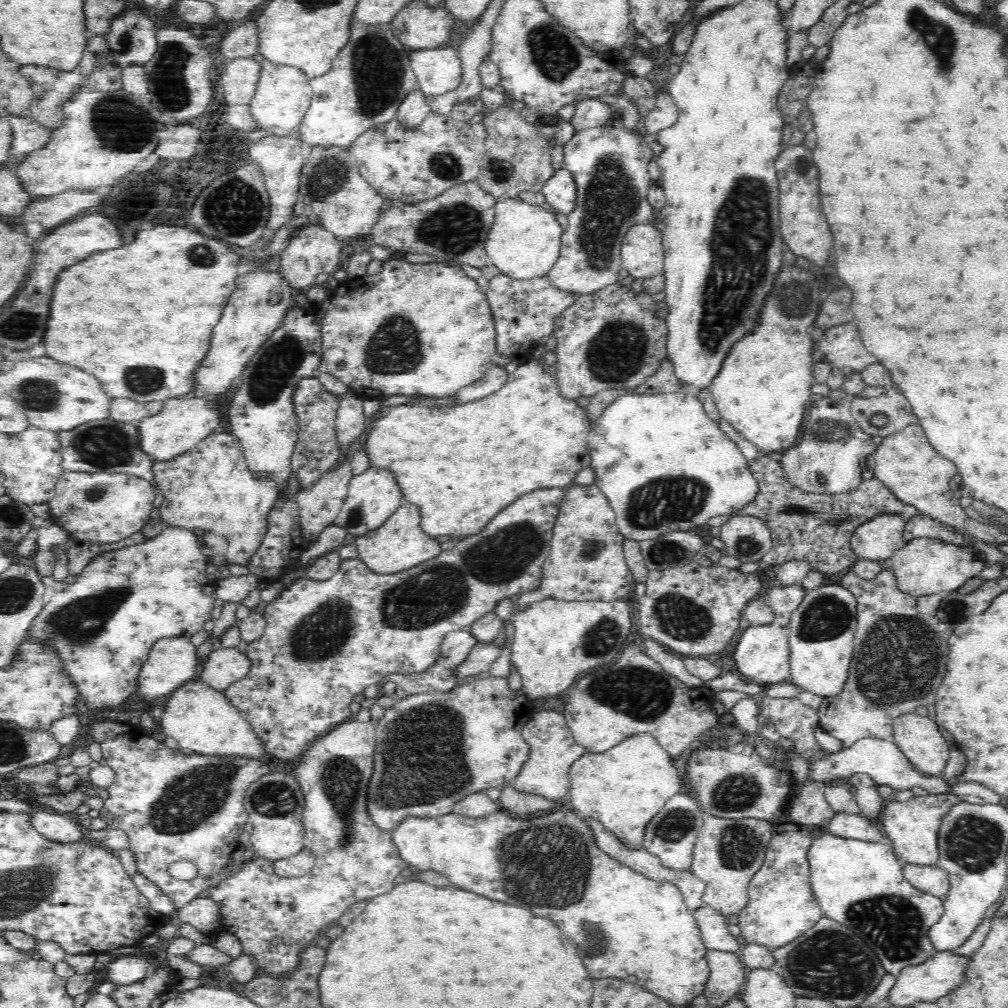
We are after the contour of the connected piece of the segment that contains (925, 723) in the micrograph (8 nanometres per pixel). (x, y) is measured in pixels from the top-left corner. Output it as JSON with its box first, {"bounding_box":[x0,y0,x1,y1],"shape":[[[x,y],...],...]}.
{"bounding_box":[891,714,952,775],"shape":[[[899,714],[891,720],[892,741],[907,756],[919,773],[942,775],[952,748],[939,732],[939,726],[927,716]]]}

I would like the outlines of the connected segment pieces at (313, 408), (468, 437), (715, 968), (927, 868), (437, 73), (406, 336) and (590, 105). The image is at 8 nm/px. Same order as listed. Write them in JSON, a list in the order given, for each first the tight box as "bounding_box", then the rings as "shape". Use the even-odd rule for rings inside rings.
[{"bounding_box":[290,377,340,489],"shape":[[[317,377],[299,380],[294,391],[293,405],[297,414],[299,431],[297,441],[290,455],[290,469],[296,474],[296,479],[302,489],[314,486],[322,473],[334,468],[338,464],[340,448],[337,437],[336,409],[340,403],[340,396],[326,391]]]},{"bounding_box":[365,359,591,538],"shape":[[[533,359],[522,361],[514,372],[508,374],[506,382],[497,391],[474,402],[440,405],[439,407],[410,403],[390,406],[369,422],[365,449],[370,465],[377,466],[377,468],[390,466],[390,470],[394,472],[398,484],[400,484],[400,488],[404,492],[405,500],[420,507],[422,531],[436,538],[442,535],[465,537],[482,530],[492,520],[492,516],[498,510],[502,510],[502,506],[508,506],[510,502],[514,502],[514,498],[518,498],[522,494],[544,488],[567,488],[571,486],[574,478],[583,469],[590,466],[590,454],[587,446],[587,434],[590,429],[591,424],[586,409],[578,406],[576,399],[566,398],[561,395],[557,387],[556,377],[544,369],[542,360]]]},{"bounding_box":[702,949,748,1006],"shape":[[[706,949],[704,959],[708,965],[708,977],[703,984],[702,995],[708,1005],[722,1006],[732,996],[741,996],[748,969],[738,953]]]},{"bounding_box":[902,862,948,898],"shape":[[[907,862],[902,866],[902,874],[912,886],[934,896],[942,898],[948,892],[947,872],[937,865]]]},{"bounding_box":[407,46,460,97],"shape":[[[446,46],[433,49],[412,49],[407,57],[417,78],[417,84],[426,95],[437,97],[460,82],[460,59],[456,49]]]},{"bounding_box":[320,258,495,398],"shape":[[[403,258],[398,260],[388,260],[384,262],[380,272],[373,275],[362,275],[354,279],[340,281],[339,285],[332,290],[328,312],[320,322],[321,326],[321,363],[326,366],[326,370],[340,382],[348,386],[362,386],[362,388],[376,388],[386,396],[392,395],[426,395],[434,398],[446,398],[461,386],[473,383],[489,369],[491,358],[495,355],[495,326],[493,316],[483,289],[469,275],[456,266],[444,265],[442,262],[433,264],[411,264]]]},{"bounding_box":[568,98,615,130],"shape":[[[582,98],[582,100],[576,100],[575,104],[574,112],[568,118],[568,122],[576,130],[580,130],[582,127],[606,124],[615,116],[610,105],[600,102],[597,98]]]}]

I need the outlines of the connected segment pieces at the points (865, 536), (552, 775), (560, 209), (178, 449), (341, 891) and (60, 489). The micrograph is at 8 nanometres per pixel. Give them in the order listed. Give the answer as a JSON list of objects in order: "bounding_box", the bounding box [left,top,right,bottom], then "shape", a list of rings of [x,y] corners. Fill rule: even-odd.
[{"bounding_box":[849,512,908,563],"shape":[[[882,512],[854,528],[849,544],[858,558],[887,563],[889,556],[906,540],[903,532],[908,520],[901,514]]]},{"bounding_box":[512,710,587,801],"shape":[[[554,710],[535,711],[521,732],[530,748],[527,759],[512,780],[513,787],[520,791],[543,796],[551,801],[564,798],[569,787],[567,770],[570,763],[587,750],[574,742],[565,718]]]},{"bounding_box":[541,168,575,214],"shape":[[[563,168],[555,170],[554,176],[546,181],[541,193],[545,204],[558,214],[570,214],[575,205],[575,184],[571,174]]]},{"bounding_box":[138,397,220,460],"shape":[[[172,397],[164,400],[164,406],[158,414],[146,416],[138,424],[140,447],[151,460],[174,460],[176,455],[192,450],[201,438],[210,434],[220,426],[220,412],[216,409],[216,401],[206,398]]]},{"bounding_box":[205,721,408,975],"shape":[[[344,721],[339,725],[336,725],[330,732],[324,733],[320,737],[316,737],[308,746],[307,749],[291,764],[293,767],[295,779],[298,781],[300,788],[303,792],[304,806],[301,816],[303,822],[303,831],[305,832],[305,842],[307,847],[310,848],[311,853],[315,856],[315,861],[310,870],[306,871],[306,874],[298,875],[297,877],[282,878],[278,874],[273,872],[270,861],[262,860],[261,857],[254,857],[245,862],[244,866],[240,868],[234,868],[233,873],[230,876],[222,879],[216,886],[208,888],[205,895],[218,901],[220,903],[220,913],[222,913],[222,920],[220,920],[220,930],[229,930],[240,940],[242,951],[255,956],[257,959],[258,968],[265,970],[266,972],[273,972],[274,975],[288,974],[296,968],[298,964],[298,952],[306,946],[314,944],[315,939],[334,922],[337,922],[338,918],[355,902],[362,902],[362,900],[371,900],[378,894],[384,894],[386,890],[390,890],[400,878],[400,870],[406,868],[408,870],[408,863],[404,862],[404,859],[400,856],[396,844],[392,840],[391,832],[383,832],[379,828],[375,828],[373,824],[367,818],[365,811],[365,798],[366,798],[366,782],[370,778],[370,770],[372,766],[372,754],[374,754],[374,742],[376,737],[376,728],[372,725],[372,721]]]},{"bounding_box":[46,470,155,543],"shape":[[[108,470],[92,473],[64,471],[54,484],[53,492],[54,496],[46,503],[54,524],[66,530],[72,538],[100,543],[117,541],[140,532],[149,521],[155,499],[148,480]]]}]

